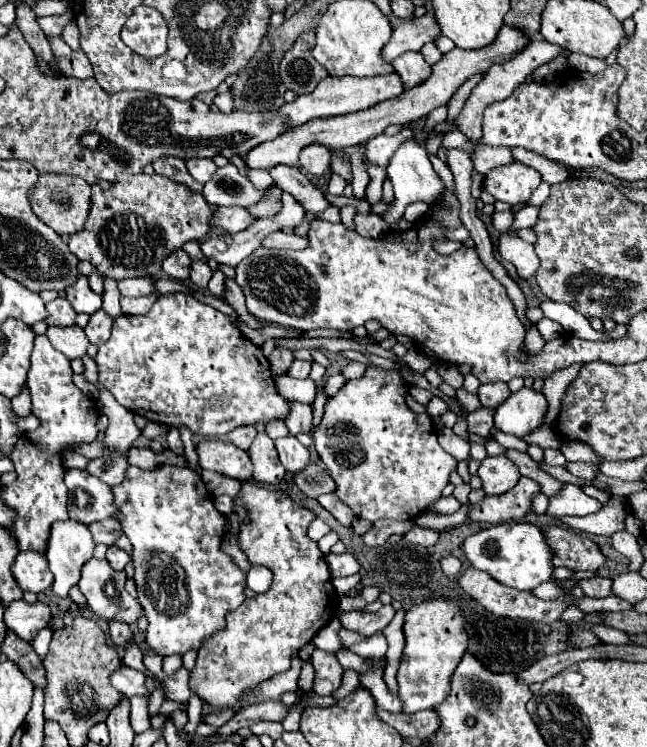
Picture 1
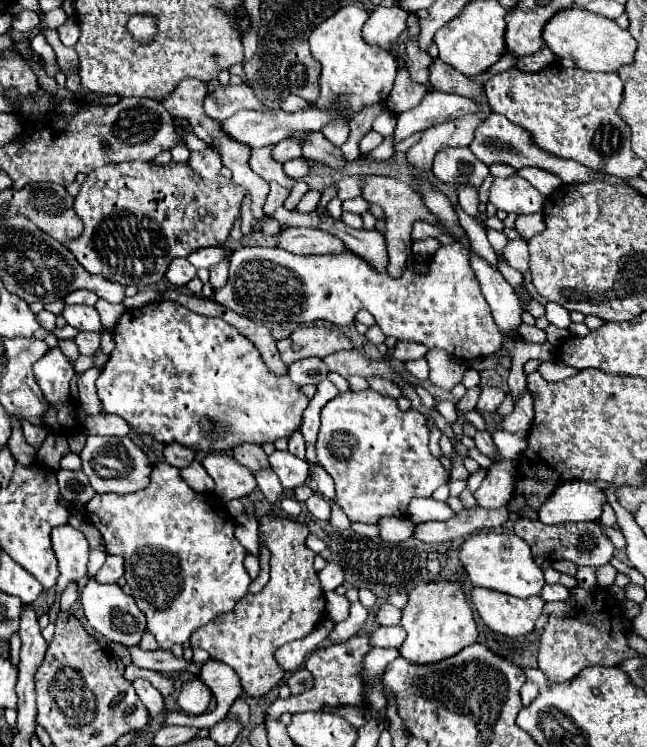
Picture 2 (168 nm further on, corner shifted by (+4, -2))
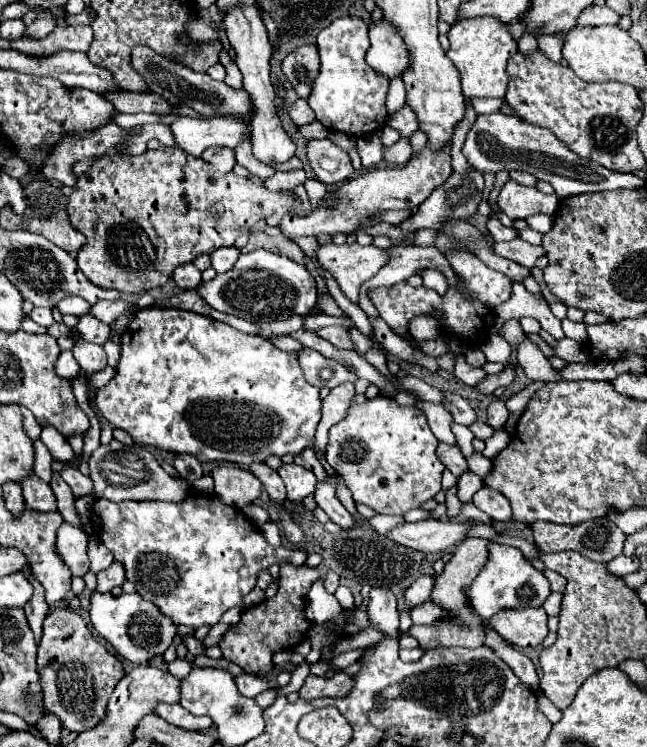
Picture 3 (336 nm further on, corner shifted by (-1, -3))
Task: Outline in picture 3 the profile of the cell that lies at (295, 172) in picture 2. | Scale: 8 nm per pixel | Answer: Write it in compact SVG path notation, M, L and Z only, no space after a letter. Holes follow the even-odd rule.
M293 170L293 172L275 172L273 176L269 176L265 180L265 188L269 188L271 192L287 192L293 190L295 186L303 184L307 180L303 170Z

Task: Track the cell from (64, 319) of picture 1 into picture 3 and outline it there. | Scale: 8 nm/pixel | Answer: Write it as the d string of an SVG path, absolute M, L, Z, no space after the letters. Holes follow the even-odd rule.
M33 308L33 312L29 314L29 318L33 322L37 322L39 326L51 326L55 320L51 316L51 308Z

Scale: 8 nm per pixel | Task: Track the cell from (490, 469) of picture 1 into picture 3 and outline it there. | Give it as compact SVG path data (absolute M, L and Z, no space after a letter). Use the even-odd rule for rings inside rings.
M485 486L473 496L473 504L483 510L485 514L489 514L491 520L495 522L507 522L511 520L511 506L509 500L503 498L503 494L495 492L495 490L487 490Z

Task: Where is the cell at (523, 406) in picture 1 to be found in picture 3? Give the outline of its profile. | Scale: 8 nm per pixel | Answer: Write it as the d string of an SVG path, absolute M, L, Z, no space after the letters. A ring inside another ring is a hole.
M509 320L509 322L501 328L499 334L501 334L509 344L521 344L521 340L523 340L523 330L521 330L519 320Z

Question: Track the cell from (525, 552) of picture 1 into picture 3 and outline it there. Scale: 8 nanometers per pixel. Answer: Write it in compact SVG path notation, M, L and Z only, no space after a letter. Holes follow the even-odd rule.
M491 542L491 554L487 560L487 566L479 572L479 576L473 580L473 584L465 590L467 602L473 608L473 612L481 620L489 620L493 614L507 610L507 608L537 608L545 602L545 598L551 594L549 582L543 576L543 572L535 570L519 548L505 546Z

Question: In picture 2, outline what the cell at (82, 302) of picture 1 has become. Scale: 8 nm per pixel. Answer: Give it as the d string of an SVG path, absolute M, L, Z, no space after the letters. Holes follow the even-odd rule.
M66 305L62 317L68 325L76 327L78 331L100 331L100 315L94 307L88 305Z

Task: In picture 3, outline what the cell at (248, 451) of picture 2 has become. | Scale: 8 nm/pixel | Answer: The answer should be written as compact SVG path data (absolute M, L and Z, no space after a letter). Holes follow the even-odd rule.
M251 464L249 470L261 480L261 484L265 486L265 490L267 490L267 494L269 494L269 498L271 498L273 502L283 504L283 502L287 500L287 498L285 498L283 480L281 480L281 476L279 476L275 470L271 470L267 464Z

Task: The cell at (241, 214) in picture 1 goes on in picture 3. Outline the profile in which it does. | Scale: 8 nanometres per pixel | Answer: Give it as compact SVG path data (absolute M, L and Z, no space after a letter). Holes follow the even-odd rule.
M393 246L391 250L395 250L395 262L391 262L391 266L383 266L383 270L379 270L379 274L375 278L363 282L361 288L359 288L359 306L369 316L377 316L377 310L369 302L369 296L367 296L367 292L371 288L393 286L397 282L405 282L417 270L435 268L435 270L439 270L447 278L449 288L457 288L459 286L459 276L455 274L455 270L447 262L447 258L443 254L439 254L439 250L435 250L433 246L427 246L427 248L419 248L419 246Z

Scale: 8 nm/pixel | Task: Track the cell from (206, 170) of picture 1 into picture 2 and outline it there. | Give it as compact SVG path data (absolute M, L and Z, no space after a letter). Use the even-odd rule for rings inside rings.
M206 149L206 151L200 151L200 153L190 153L188 165L198 177L214 179L218 175L220 167L222 167L222 161L220 161L220 155L214 149Z

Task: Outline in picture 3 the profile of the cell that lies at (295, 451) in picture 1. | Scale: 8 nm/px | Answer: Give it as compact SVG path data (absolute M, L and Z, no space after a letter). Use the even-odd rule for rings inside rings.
M283 464L279 476L287 486L287 500L299 504L309 494L315 494L315 474L311 474L307 468L297 464Z

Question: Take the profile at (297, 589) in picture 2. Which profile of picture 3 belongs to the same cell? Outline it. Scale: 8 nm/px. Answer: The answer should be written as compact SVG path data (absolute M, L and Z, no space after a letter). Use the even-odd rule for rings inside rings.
M283 564L281 566L281 576L279 576L279 590L271 600L265 600L257 606L251 606L243 610L241 622L233 626L221 640L219 648L223 650L223 658L227 658L233 664L239 664L245 668L249 674L255 676L265 676L273 668L273 654L285 648L291 648L299 644L307 630L309 622L305 620L305 604L307 604L307 592L313 586L313 582L319 578L319 572L315 568L307 566L291 566Z

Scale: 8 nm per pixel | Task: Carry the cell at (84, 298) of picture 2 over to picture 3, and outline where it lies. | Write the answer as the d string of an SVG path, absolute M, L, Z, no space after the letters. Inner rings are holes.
M75 296L63 298L63 300L57 304L57 310L59 310L61 314L75 314L75 316L87 314L89 308L91 308L91 306L89 306L87 302L83 302L83 298L75 298Z

